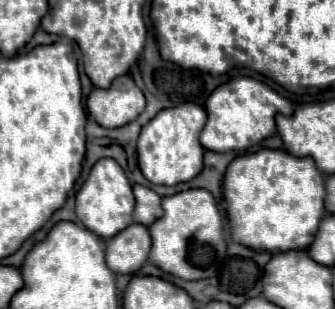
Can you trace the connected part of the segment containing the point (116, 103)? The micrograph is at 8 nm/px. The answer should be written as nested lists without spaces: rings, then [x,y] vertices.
[[[129,75],[117,77],[109,89],[93,89],[87,97],[87,111],[101,127],[123,127],[145,109],[145,97]]]

